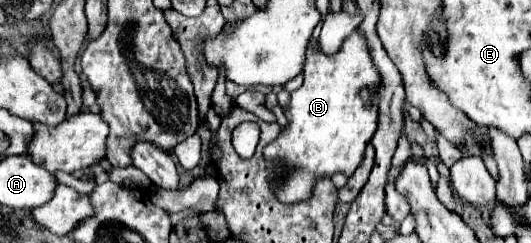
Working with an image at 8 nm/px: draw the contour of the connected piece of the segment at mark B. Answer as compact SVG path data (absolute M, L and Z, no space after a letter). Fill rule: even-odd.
M352 31L334 55L322 53L320 47L308 46L308 63L304 67L304 83L290 93L286 119L288 125L280 137L264 147L264 157L286 161L292 171L278 183L276 195L282 203L308 199L314 183L322 175L344 171L352 175L364 159L364 149L378 127L378 89L380 73L374 67L366 37ZM360 89L370 89L372 97L364 103Z

